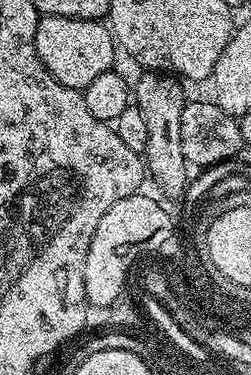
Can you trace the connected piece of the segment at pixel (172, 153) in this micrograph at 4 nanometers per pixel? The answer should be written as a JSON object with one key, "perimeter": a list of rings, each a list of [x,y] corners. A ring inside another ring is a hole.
{"perimeter":[[[147,70],[142,74],[144,76],[133,84],[133,104],[141,110],[145,126],[149,130],[145,168],[150,179],[152,176],[159,183],[159,188],[165,195],[182,197],[189,183],[189,165],[185,154],[181,154],[181,110],[185,103],[182,86],[184,85],[171,74],[160,74],[154,70]]]}

